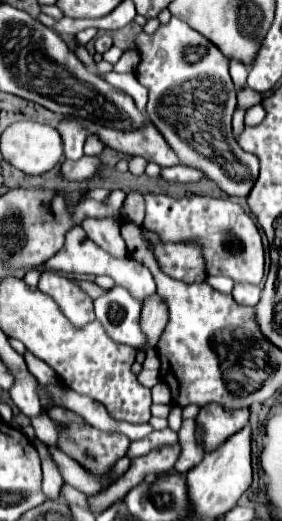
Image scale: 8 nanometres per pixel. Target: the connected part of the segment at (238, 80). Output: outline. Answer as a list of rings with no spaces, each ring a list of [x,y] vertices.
[[[233,62],[231,64],[231,78],[233,78],[237,88],[245,88],[247,86],[247,72],[249,72],[249,68],[243,66],[241,62]]]

